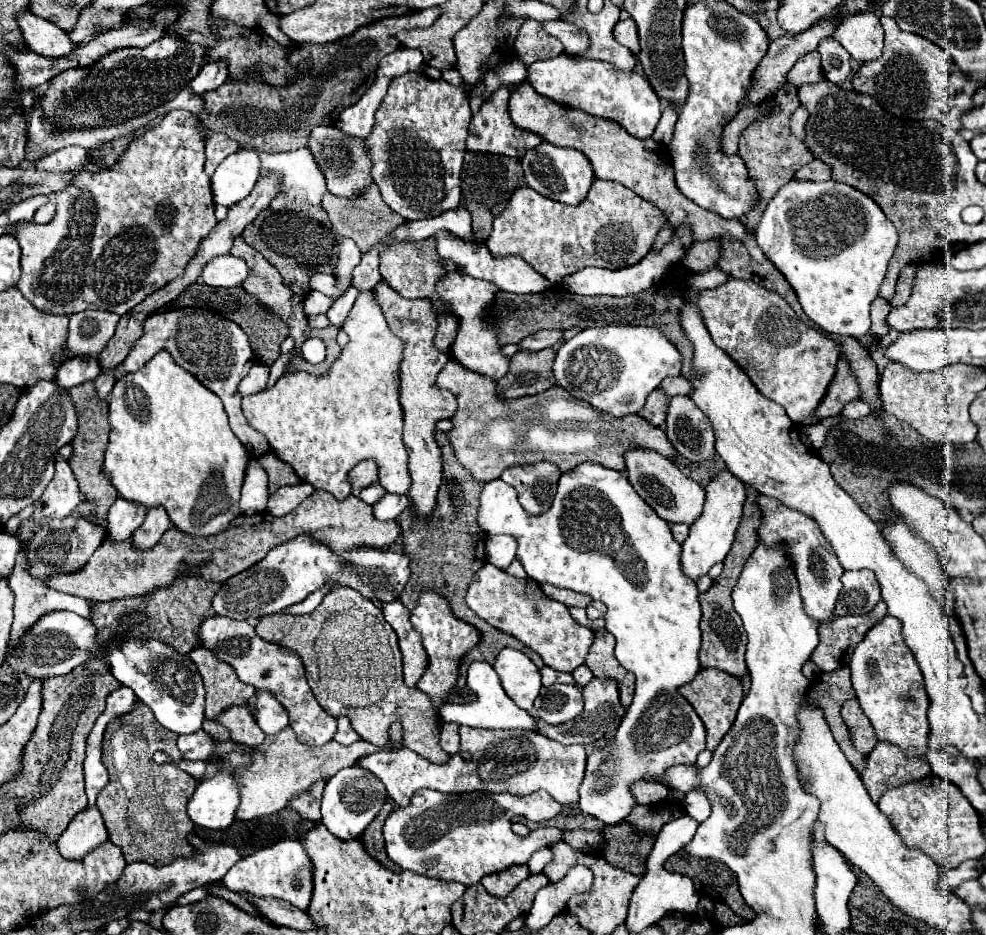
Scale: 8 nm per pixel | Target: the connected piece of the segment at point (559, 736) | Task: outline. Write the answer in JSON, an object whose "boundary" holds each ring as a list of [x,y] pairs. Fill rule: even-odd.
{"boundary":[[[591,679],[591,683],[583,687],[583,699],[585,699],[585,709],[579,719],[573,719],[565,725],[547,725],[545,721],[539,721],[539,733],[563,745],[573,745],[573,743],[587,745],[595,739],[615,735],[615,727],[619,727],[625,715],[625,709],[619,703],[619,683],[615,683],[615,679]]]}

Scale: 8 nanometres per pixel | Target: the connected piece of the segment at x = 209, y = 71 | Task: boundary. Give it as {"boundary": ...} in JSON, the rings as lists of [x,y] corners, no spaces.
{"boundary":[[[211,61],[201,67],[199,75],[189,85],[197,95],[201,95],[205,91],[213,91],[219,85],[223,85],[227,77],[229,77],[229,63],[227,61]]]}

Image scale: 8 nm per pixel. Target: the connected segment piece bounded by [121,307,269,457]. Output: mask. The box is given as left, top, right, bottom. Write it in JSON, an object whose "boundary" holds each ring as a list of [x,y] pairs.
{"boundary":[[[183,307],[173,309],[165,313],[149,315],[143,323],[143,335],[139,337],[139,343],[131,347],[127,359],[121,363],[121,367],[129,371],[137,371],[143,367],[159,349],[167,349],[171,357],[189,373],[193,373],[207,389],[211,389],[225,407],[225,413],[229,417],[229,425],[237,439],[255,455],[261,457],[269,451],[267,439],[249,427],[241,413],[241,395],[237,393],[239,381],[249,373],[249,369],[257,363],[247,335],[241,331],[237,323],[231,323],[229,319],[223,319],[223,315],[215,315],[213,311],[199,309],[199,307]]]}

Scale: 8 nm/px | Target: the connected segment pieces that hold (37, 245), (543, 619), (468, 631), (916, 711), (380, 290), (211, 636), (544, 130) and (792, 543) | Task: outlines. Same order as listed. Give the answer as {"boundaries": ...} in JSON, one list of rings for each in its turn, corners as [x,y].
{"boundaries":[[[[169,111],[161,123],[157,123],[155,127],[147,129],[145,135],[141,137],[133,137],[133,141],[127,145],[127,149],[119,155],[119,159],[115,161],[115,165],[111,167],[103,167],[101,171],[89,171],[89,153],[85,157],[87,149],[83,147],[67,147],[61,149],[57,153],[51,153],[47,157],[43,157],[41,161],[37,161],[35,167],[39,167],[39,171],[55,171],[55,173],[71,173],[73,179],[71,183],[55,193],[55,205],[57,211],[51,219],[51,223],[47,225],[37,225],[37,223],[29,223],[29,221],[21,221],[15,223],[11,227],[11,235],[17,239],[19,247],[21,247],[21,259],[23,259],[23,273],[21,279],[17,283],[17,289],[23,293],[23,297],[27,301],[31,301],[39,311],[45,313],[53,313],[53,315],[73,315],[79,311],[87,311],[87,309],[109,309],[111,313],[119,313],[125,315],[127,311],[131,311],[137,303],[141,303],[143,299],[147,299],[153,291],[159,291],[161,287],[165,287],[171,279],[177,279],[179,275],[183,275],[187,263],[197,255],[201,241],[209,235],[209,231],[217,225],[215,219],[215,203],[213,203],[213,195],[211,195],[211,181],[209,177],[203,173],[203,165],[205,165],[205,139],[201,137],[201,123],[197,119],[197,115],[187,113],[187,111]]],[[[485,563],[485,567],[481,567],[471,579],[465,599],[481,619],[529,645],[541,655],[545,665],[557,671],[571,673],[575,667],[585,663],[589,647],[593,645],[595,633],[577,625],[563,603],[547,599],[539,583],[535,583],[533,579],[515,579],[513,575],[509,575],[507,571],[499,571],[491,563]]],[[[431,589],[421,591],[417,607],[411,611],[411,623],[413,623],[415,631],[421,635],[421,643],[429,655],[429,667],[423,673],[417,687],[429,695],[431,705],[439,717],[439,707],[447,703],[447,697],[451,693],[455,693],[455,685],[459,679],[459,665],[461,665],[463,657],[467,655],[467,651],[471,651],[479,643],[481,635],[477,633],[477,629],[473,625],[455,617],[447,599]]],[[[885,615],[877,625],[873,625],[863,641],[853,649],[849,667],[857,701],[871,721],[877,739],[897,745],[909,757],[925,759],[929,747],[929,697],[913,653],[901,637],[899,619]]],[[[383,279],[375,285],[373,295],[375,301],[381,305],[389,329],[403,341],[403,359],[399,365],[399,403],[403,407],[403,441],[409,455],[409,473],[413,479],[407,495],[417,515],[429,515],[433,511],[431,507],[435,507],[435,495],[441,485],[441,453],[433,437],[435,423],[439,419],[449,419],[457,409],[455,397],[435,385],[435,377],[447,363],[449,355],[437,351],[433,345],[437,315],[435,311],[431,311],[431,303],[427,303],[427,299],[403,299],[397,291],[391,291],[391,287],[383,283]]],[[[219,615],[203,619],[201,629],[199,629],[199,637],[203,639],[203,645],[207,649],[211,649],[219,659],[229,663],[237,671],[237,675],[243,683],[249,683],[255,689],[269,689],[275,693],[275,697],[287,709],[289,723],[291,723],[291,727],[297,733],[297,739],[301,743],[325,745],[327,741],[333,739],[333,735],[337,731],[335,717],[327,715],[321,709],[321,705],[317,703],[315,695],[311,693],[311,689],[307,685],[303,661],[295,651],[261,639],[247,621],[233,621],[233,619],[219,617]]],[[[527,81],[521,83],[511,93],[509,113],[511,113],[513,123],[519,129],[535,131],[547,143],[553,143],[557,147],[573,147],[573,149],[581,151],[591,161],[593,173],[597,179],[607,179],[607,181],[627,185],[639,197],[643,197],[649,203],[653,203],[655,207],[659,207],[673,229],[681,229],[683,225],[689,227],[693,241],[717,239],[721,243],[721,253],[717,259],[717,267],[721,271],[729,273],[735,279],[751,279],[751,281],[779,293],[793,307],[797,317],[815,329],[811,319],[807,319],[807,315],[803,315],[795,291],[791,291],[791,285],[787,283],[787,279],[783,279],[781,271],[763,255],[763,251],[755,243],[753,233],[747,233],[745,225],[737,219],[727,221],[727,219],[721,219],[719,215],[715,215],[707,209],[701,209],[699,205],[689,201],[677,189],[675,179],[673,179],[671,155],[663,143],[657,143],[651,137],[649,139],[635,139],[627,131],[623,131],[623,127],[619,127],[619,123],[615,123],[615,121],[593,117],[593,115],[587,115],[585,111],[567,109],[567,107],[563,107],[551,99],[543,99],[543,95],[535,93],[535,89]]],[[[759,495],[757,503],[763,513],[763,523],[757,531],[759,539],[767,545],[775,545],[779,541],[787,543],[787,553],[793,559],[795,573],[799,579],[805,613],[811,615],[813,619],[817,619],[819,623],[829,623],[829,621],[837,619],[835,603],[837,603],[837,597],[843,589],[843,583],[839,579],[843,575],[843,567],[839,565],[831,545],[825,541],[819,527],[811,519],[807,519],[803,513],[789,509],[783,503],[779,503],[777,499],[771,499],[767,495]]]]}

